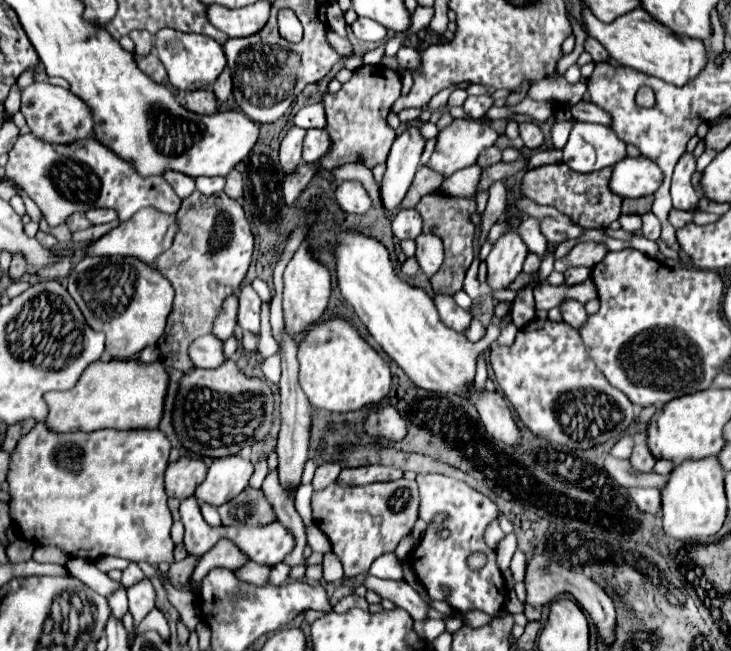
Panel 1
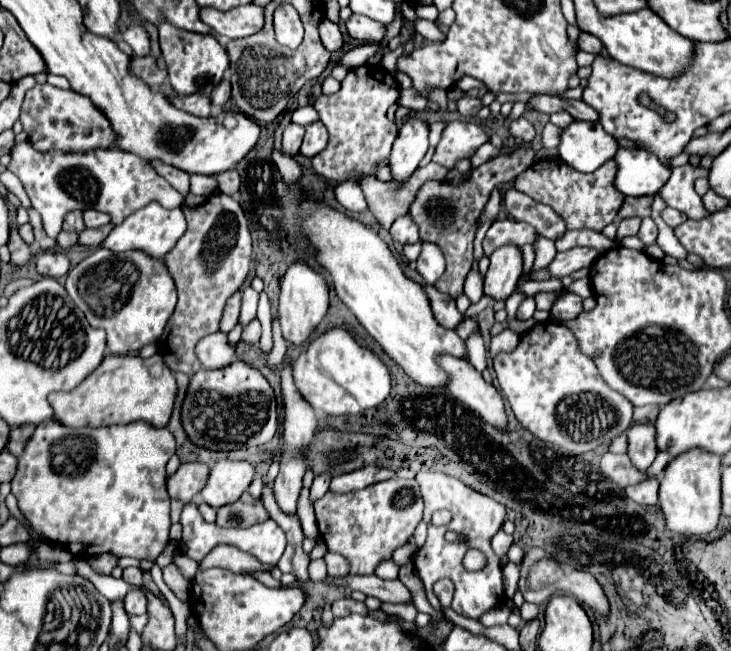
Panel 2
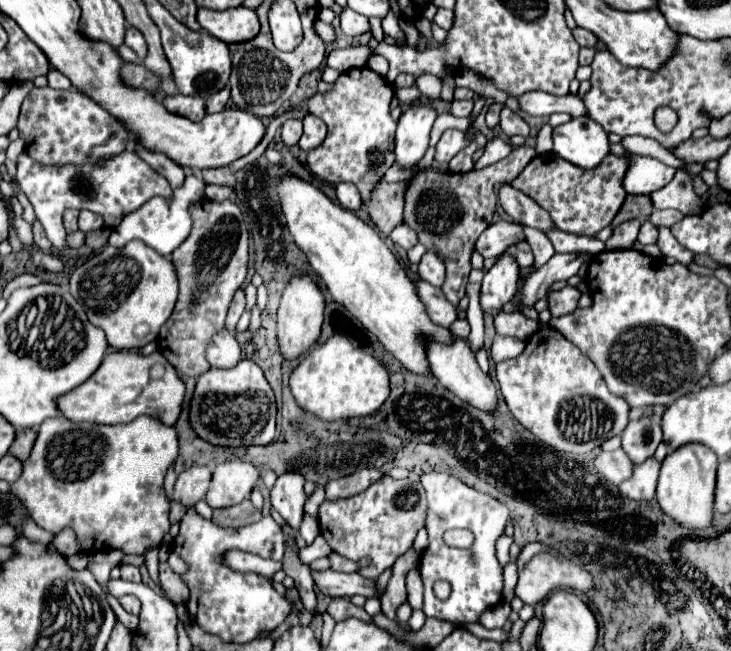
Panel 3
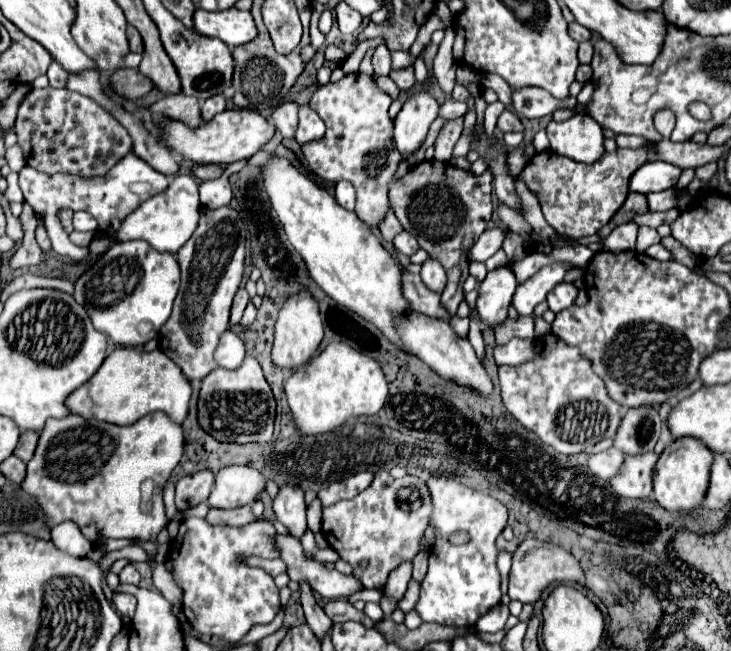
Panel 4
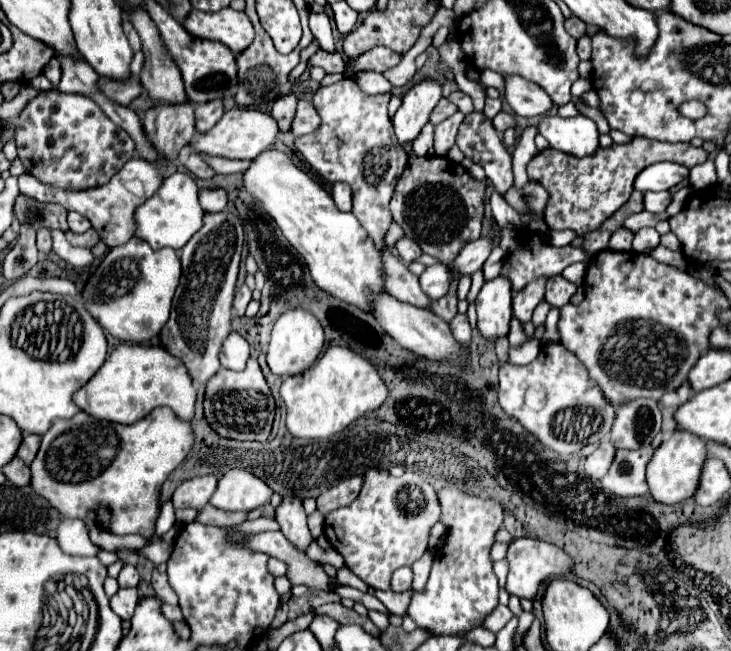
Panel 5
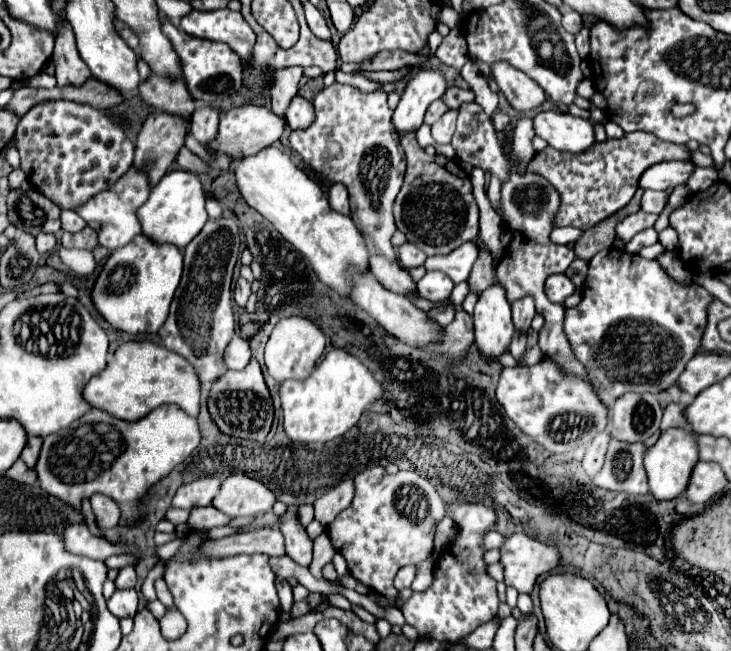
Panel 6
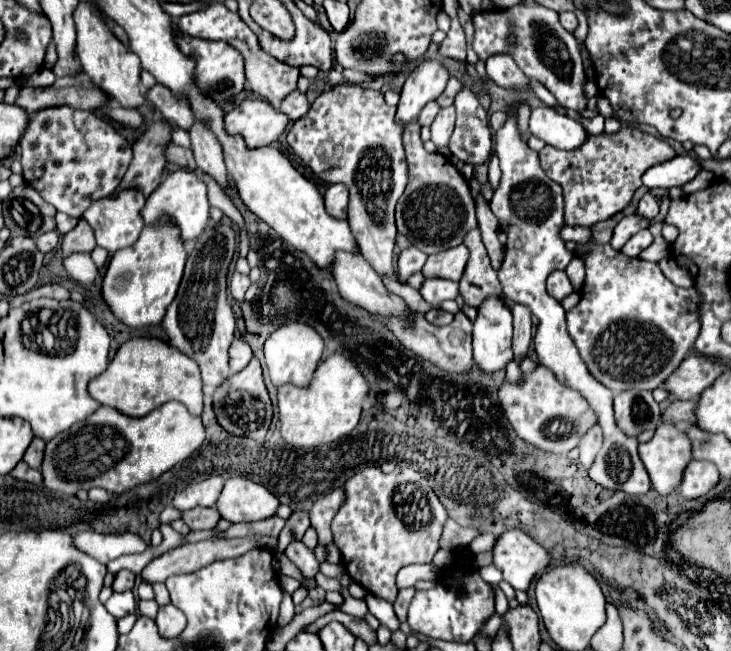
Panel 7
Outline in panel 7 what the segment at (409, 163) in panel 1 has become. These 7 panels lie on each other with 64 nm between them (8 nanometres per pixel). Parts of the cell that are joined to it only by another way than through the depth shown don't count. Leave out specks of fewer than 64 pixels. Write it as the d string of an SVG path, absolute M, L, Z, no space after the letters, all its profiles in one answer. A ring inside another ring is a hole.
M424 60L404 82L404 88L400 92L396 122L400 126L416 122L420 108L424 108L424 104L436 100L444 92L448 78L450 74L440 62Z

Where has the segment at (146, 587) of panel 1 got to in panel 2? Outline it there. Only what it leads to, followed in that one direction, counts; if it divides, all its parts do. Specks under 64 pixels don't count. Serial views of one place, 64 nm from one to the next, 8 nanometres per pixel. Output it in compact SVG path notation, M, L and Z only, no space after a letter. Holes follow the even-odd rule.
M136 588L136 590L128 592L126 598L124 598L124 604L126 604L126 612L132 614L132 616L140 616L140 614L144 614L144 612L146 612L146 604L148 604L148 602L146 602L146 594L144 594L144 590Z

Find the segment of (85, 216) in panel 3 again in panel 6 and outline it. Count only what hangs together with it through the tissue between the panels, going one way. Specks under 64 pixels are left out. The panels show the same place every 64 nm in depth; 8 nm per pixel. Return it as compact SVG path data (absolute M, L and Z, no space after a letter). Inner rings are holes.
M64 210L62 212L62 228L66 232L80 232L82 228L86 228L86 222L74 210Z

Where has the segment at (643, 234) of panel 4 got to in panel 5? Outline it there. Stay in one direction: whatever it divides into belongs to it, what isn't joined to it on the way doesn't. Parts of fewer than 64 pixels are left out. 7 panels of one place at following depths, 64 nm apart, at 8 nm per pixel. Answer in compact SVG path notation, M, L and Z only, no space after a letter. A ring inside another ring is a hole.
M642 228L640 232L636 232L634 236L634 244L632 244L632 250L636 252L644 252L648 248L654 248L660 244L660 234L654 230L654 228Z

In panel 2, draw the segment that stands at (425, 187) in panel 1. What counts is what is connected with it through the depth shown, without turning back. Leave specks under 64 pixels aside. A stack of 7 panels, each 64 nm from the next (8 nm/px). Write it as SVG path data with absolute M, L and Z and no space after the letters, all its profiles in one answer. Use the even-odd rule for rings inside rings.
M430 162L428 166L418 168L412 174L412 178L400 188L394 188L392 182L380 182L374 174L358 174L358 182L364 190L368 210L388 230L398 216L408 212L412 200L416 198L416 192L428 180L444 180L446 174L448 174L446 168Z

